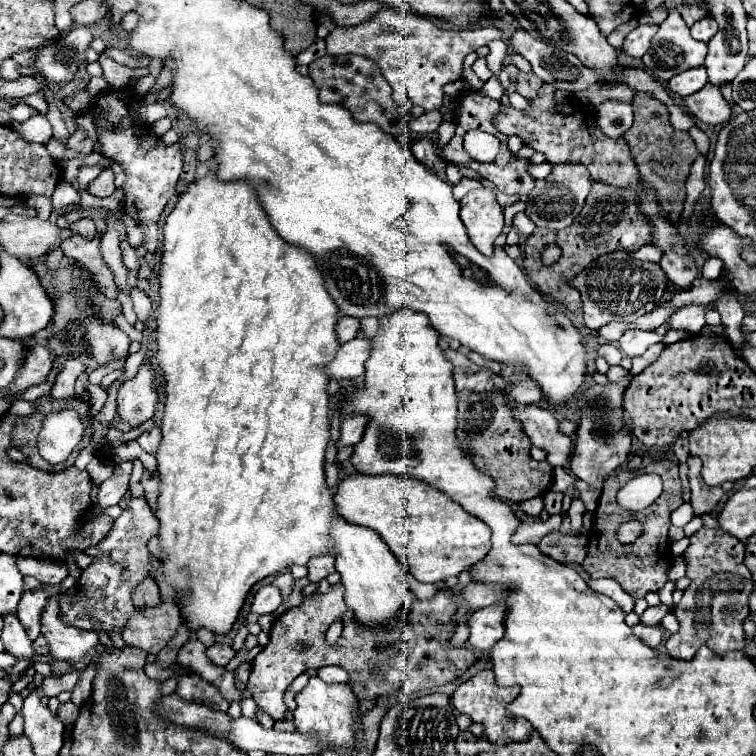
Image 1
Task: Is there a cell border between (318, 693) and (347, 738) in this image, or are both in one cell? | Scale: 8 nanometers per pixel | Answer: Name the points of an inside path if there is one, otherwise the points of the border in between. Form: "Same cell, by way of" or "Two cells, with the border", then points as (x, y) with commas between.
Same cell, by way of (333, 725), (339, 732)

